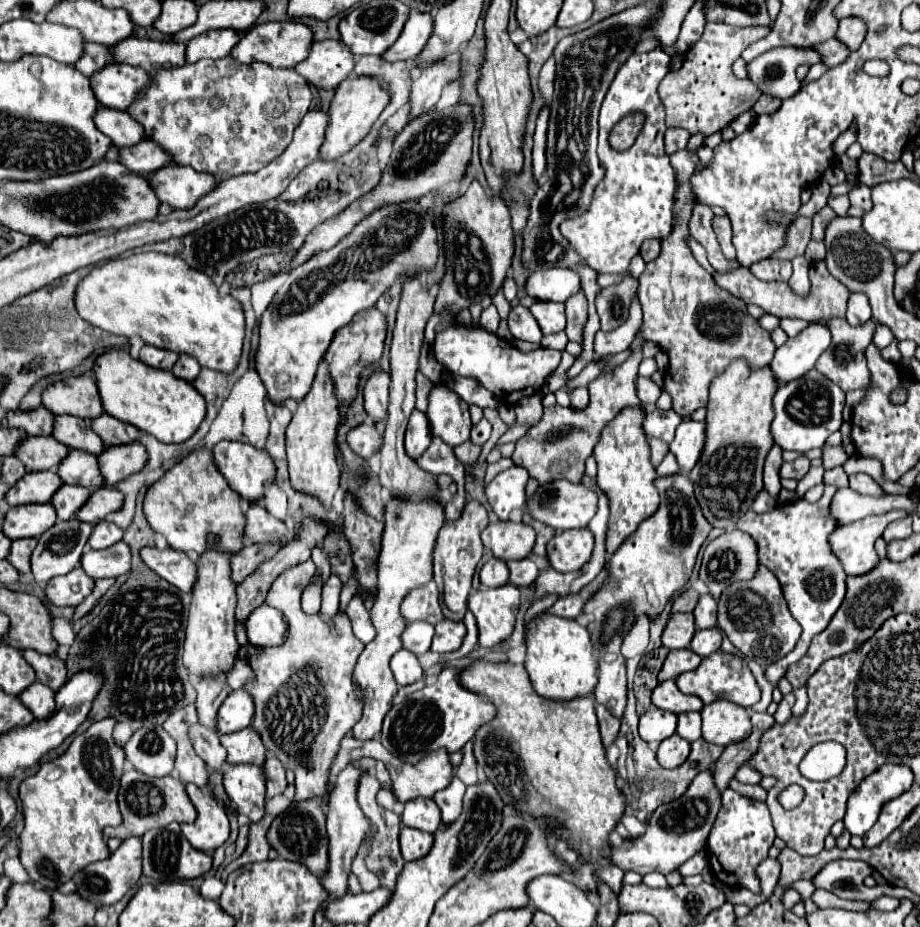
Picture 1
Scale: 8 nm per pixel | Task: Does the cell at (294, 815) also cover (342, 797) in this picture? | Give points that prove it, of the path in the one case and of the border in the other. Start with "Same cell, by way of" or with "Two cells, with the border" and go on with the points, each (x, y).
Two cells, with the border (321, 880), (324, 877), (326, 877), (329, 868), (329, 839), (326, 827), (326, 811), (330, 797), (332, 796), (332, 793), (335, 789), (334, 781)

